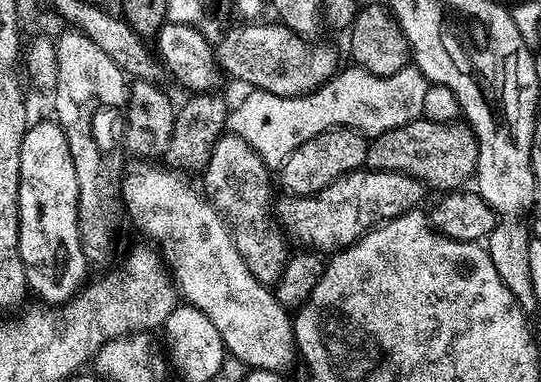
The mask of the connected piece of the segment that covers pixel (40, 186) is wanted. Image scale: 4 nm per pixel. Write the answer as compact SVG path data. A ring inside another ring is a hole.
M56 121L32 123L22 138L19 169L19 251L25 264L25 276L32 295L44 298L47 304L66 304L84 285L89 263L79 239L79 185L76 168L64 130Z

